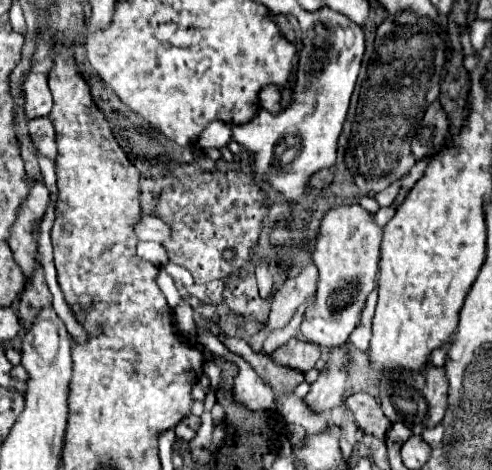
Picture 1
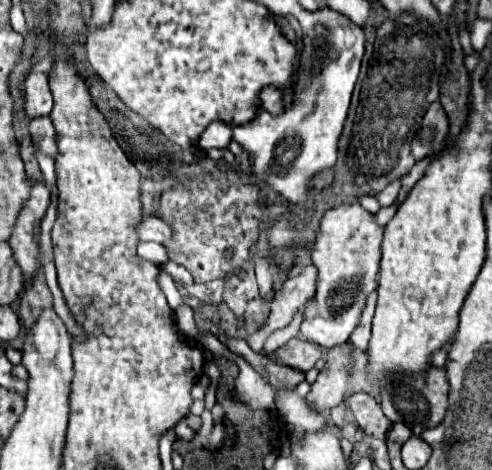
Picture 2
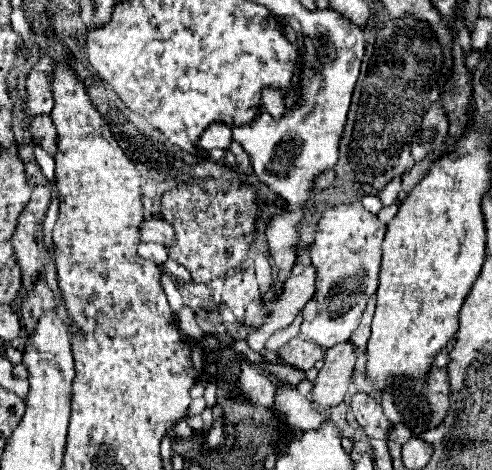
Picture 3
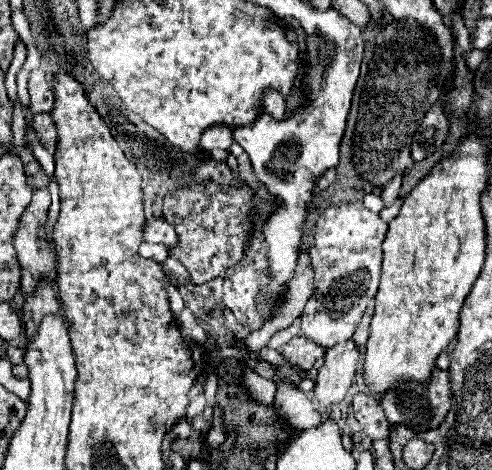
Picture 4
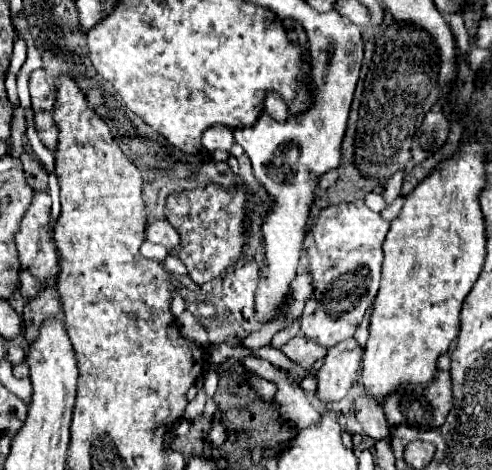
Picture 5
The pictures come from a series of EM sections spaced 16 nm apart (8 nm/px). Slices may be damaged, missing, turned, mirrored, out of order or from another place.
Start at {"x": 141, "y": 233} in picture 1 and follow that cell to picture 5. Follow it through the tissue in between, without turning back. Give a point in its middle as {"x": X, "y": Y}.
{"x": 161, "y": 232}

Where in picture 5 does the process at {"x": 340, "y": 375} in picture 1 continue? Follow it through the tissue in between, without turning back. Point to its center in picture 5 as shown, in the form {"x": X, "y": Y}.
{"x": 341, "y": 369}

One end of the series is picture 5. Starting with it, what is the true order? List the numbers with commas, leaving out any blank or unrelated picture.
5, 4, 3, 2, 1

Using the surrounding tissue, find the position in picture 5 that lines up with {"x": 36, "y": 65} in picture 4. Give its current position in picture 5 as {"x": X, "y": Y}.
{"x": 36, "y": 65}

